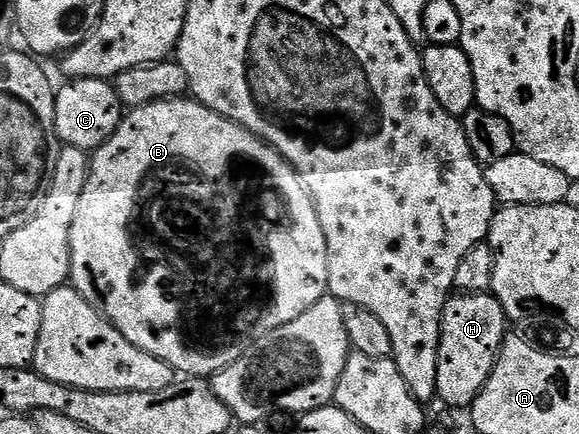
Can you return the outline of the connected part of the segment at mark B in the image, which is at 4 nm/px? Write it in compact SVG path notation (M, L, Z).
M176 97L159 99L155 103L128 110L115 134L95 148L90 156L85 189L71 226L69 279L81 297L103 312L130 343L165 361L180 376L212 377L218 371L233 366L239 358L242 360L256 346L254 343L258 339L266 340L270 331L278 332L287 327L328 294L329 256L315 202L295 168L287 164L271 146L232 119L218 115L193 97Z

